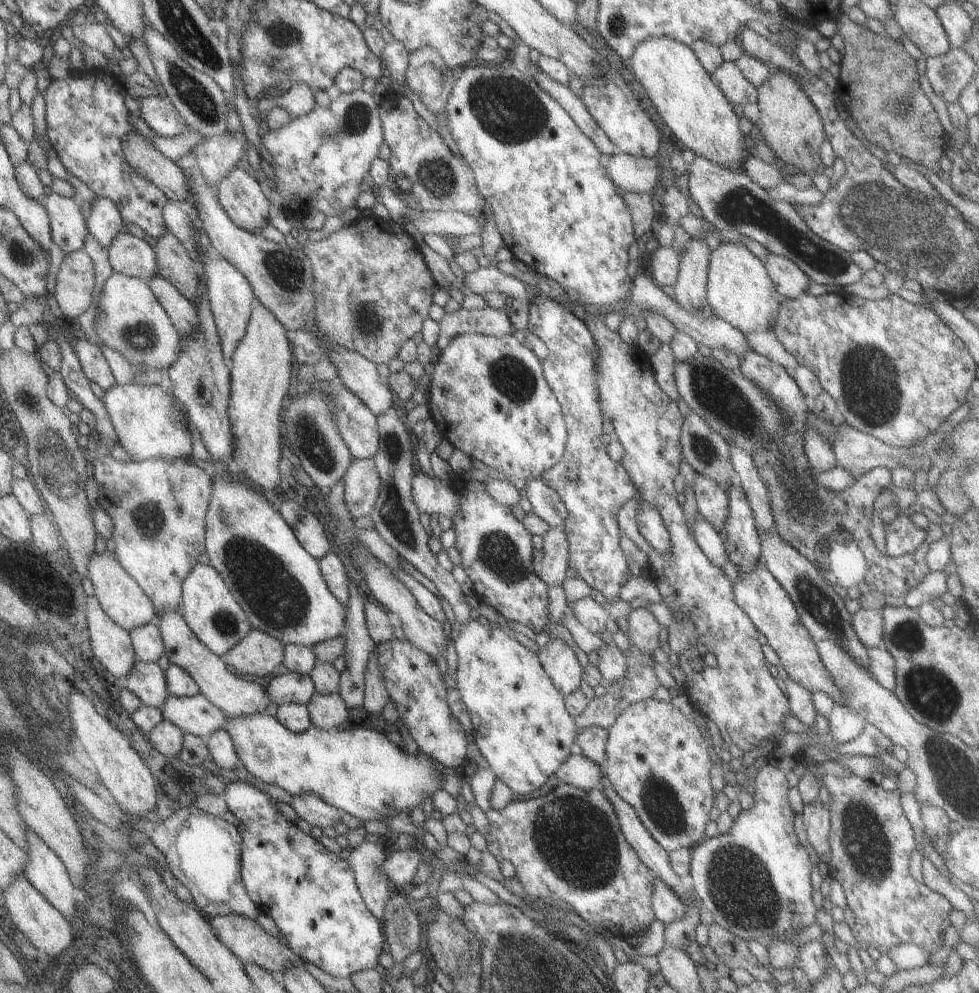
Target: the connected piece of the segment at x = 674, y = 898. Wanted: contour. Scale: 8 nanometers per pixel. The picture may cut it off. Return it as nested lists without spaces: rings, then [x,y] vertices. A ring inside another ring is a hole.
[[[658,877],[654,878],[651,907],[655,918],[661,920],[665,925],[682,919],[687,910],[685,902],[681,901],[677,892],[663,883],[663,880]]]

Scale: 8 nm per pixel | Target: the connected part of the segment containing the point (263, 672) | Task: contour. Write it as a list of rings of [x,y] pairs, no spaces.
[[[251,628],[250,632],[237,642],[227,653],[220,658],[238,675],[252,674],[252,676],[270,676],[283,663],[285,646],[278,639]]]

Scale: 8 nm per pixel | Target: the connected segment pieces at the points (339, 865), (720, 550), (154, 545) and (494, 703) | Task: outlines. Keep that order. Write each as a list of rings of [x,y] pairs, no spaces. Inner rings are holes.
[[[235,780],[226,785],[222,795],[242,839],[241,875],[245,889],[260,914],[275,920],[279,932],[288,940],[288,946],[304,961],[335,977],[351,977],[359,970],[375,967],[383,951],[385,934],[382,922],[364,904],[349,862],[282,817],[276,809],[276,801],[256,785]]]
[[[699,513],[694,518],[694,538],[708,560],[723,570],[724,564],[729,560],[724,543],[719,532]]]
[[[105,450],[89,462],[89,468],[98,485],[97,504],[110,515],[113,522],[114,554],[120,564],[150,598],[156,616],[162,611],[179,612],[181,584],[198,564],[198,556],[205,551],[205,514],[213,487],[207,468],[197,461],[182,459],[121,462],[114,460]]]
[[[470,619],[451,642],[458,658],[455,685],[468,709],[476,746],[495,778],[504,782],[515,797],[530,797],[571,755],[570,746],[577,736],[577,726],[575,718],[566,710],[565,696],[548,678],[539,656],[495,624],[484,625]]]

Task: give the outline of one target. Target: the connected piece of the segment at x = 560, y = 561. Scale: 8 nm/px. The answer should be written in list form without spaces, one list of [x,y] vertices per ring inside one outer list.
[[[550,527],[543,534],[543,559],[537,575],[548,588],[560,586],[568,570],[569,544],[565,528]]]

